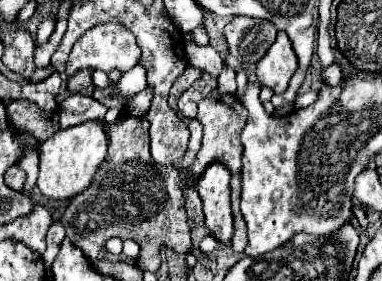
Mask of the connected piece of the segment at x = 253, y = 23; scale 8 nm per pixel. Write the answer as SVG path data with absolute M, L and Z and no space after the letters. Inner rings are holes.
M234 17L224 27L224 37L228 41L230 55L242 63L256 63L264 57L270 45L276 41L278 29L266 19L252 17Z

